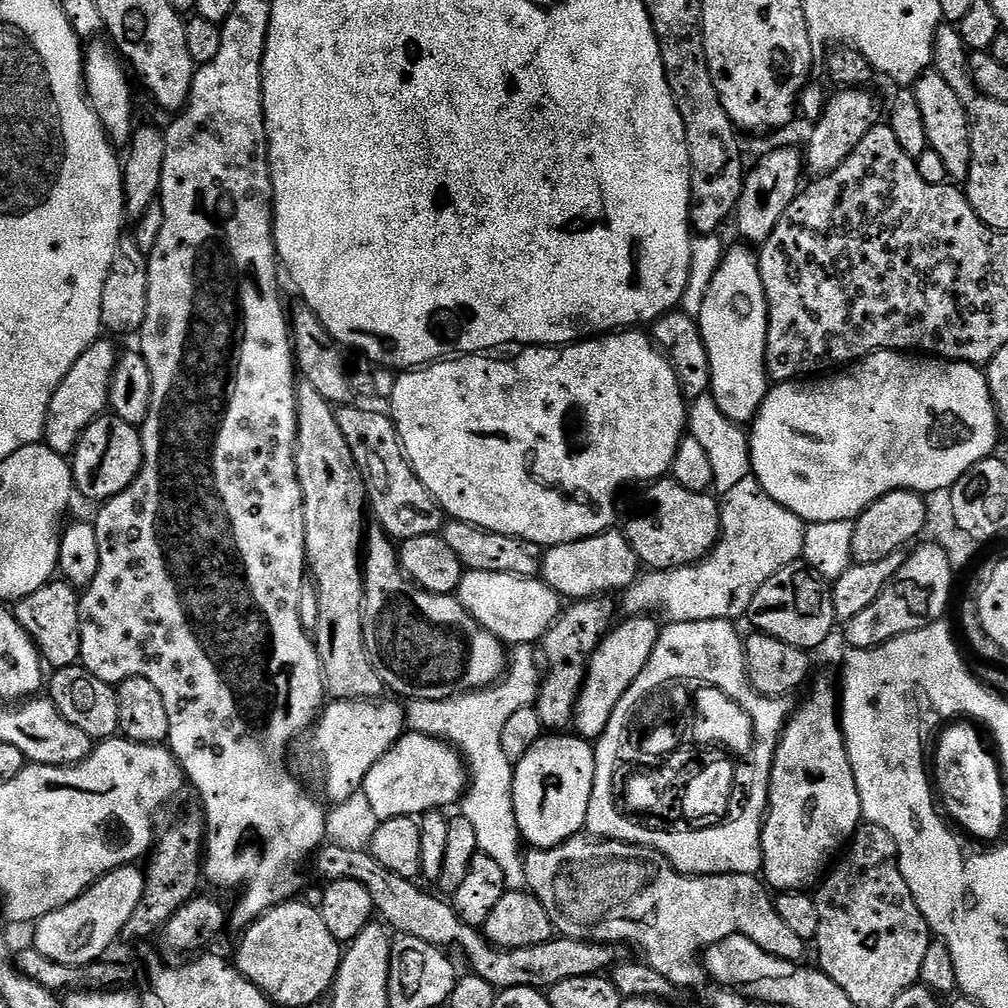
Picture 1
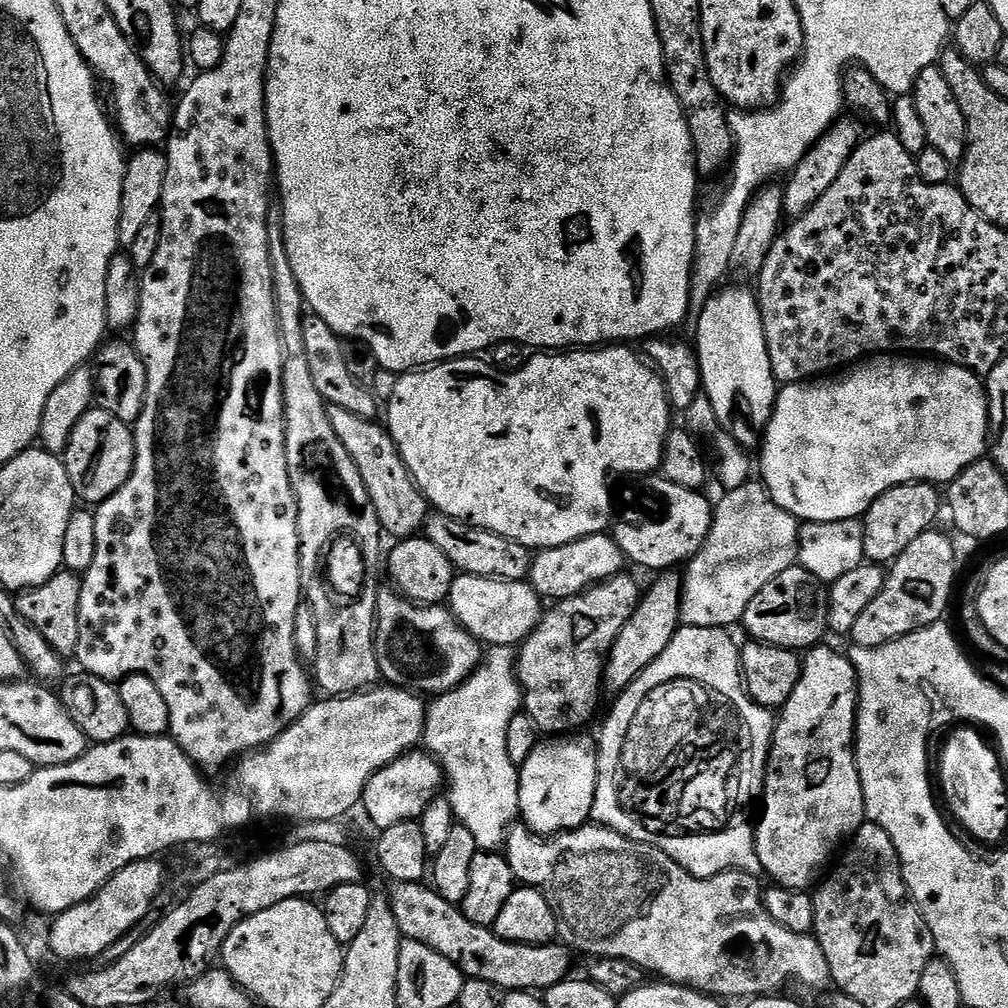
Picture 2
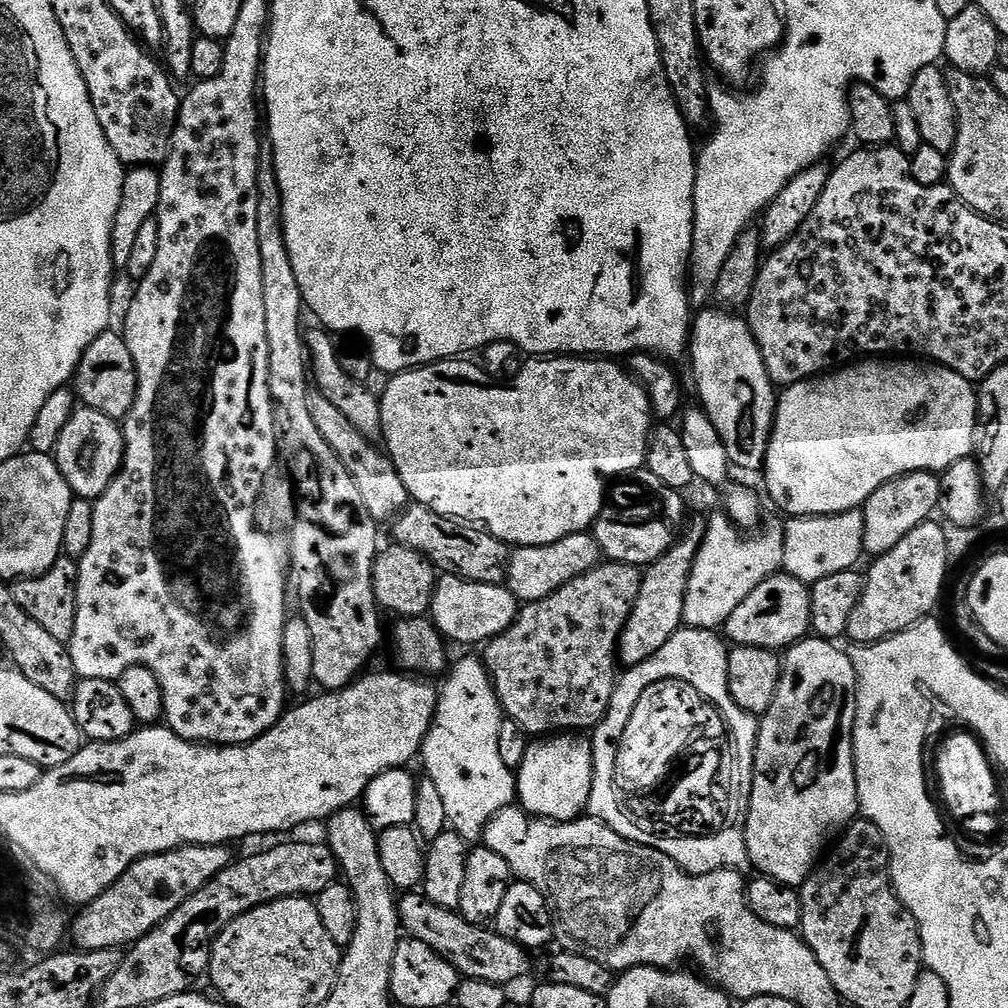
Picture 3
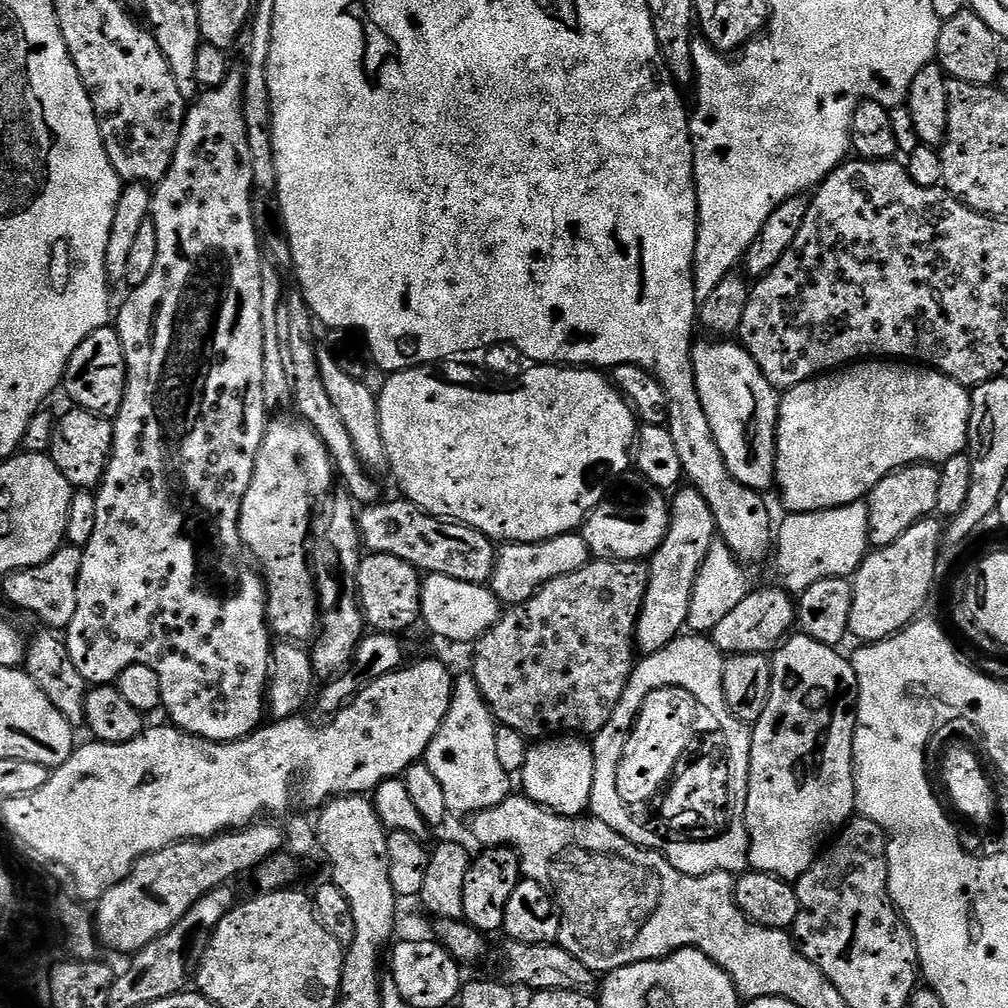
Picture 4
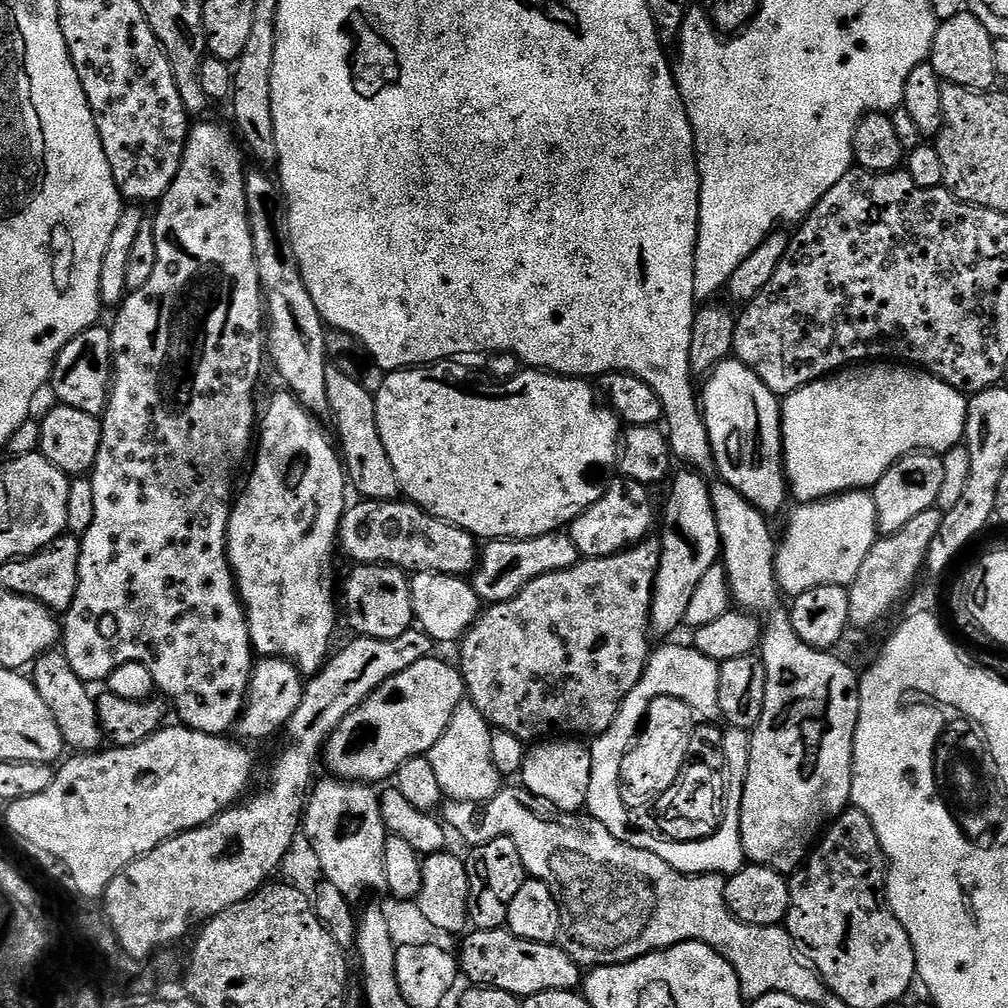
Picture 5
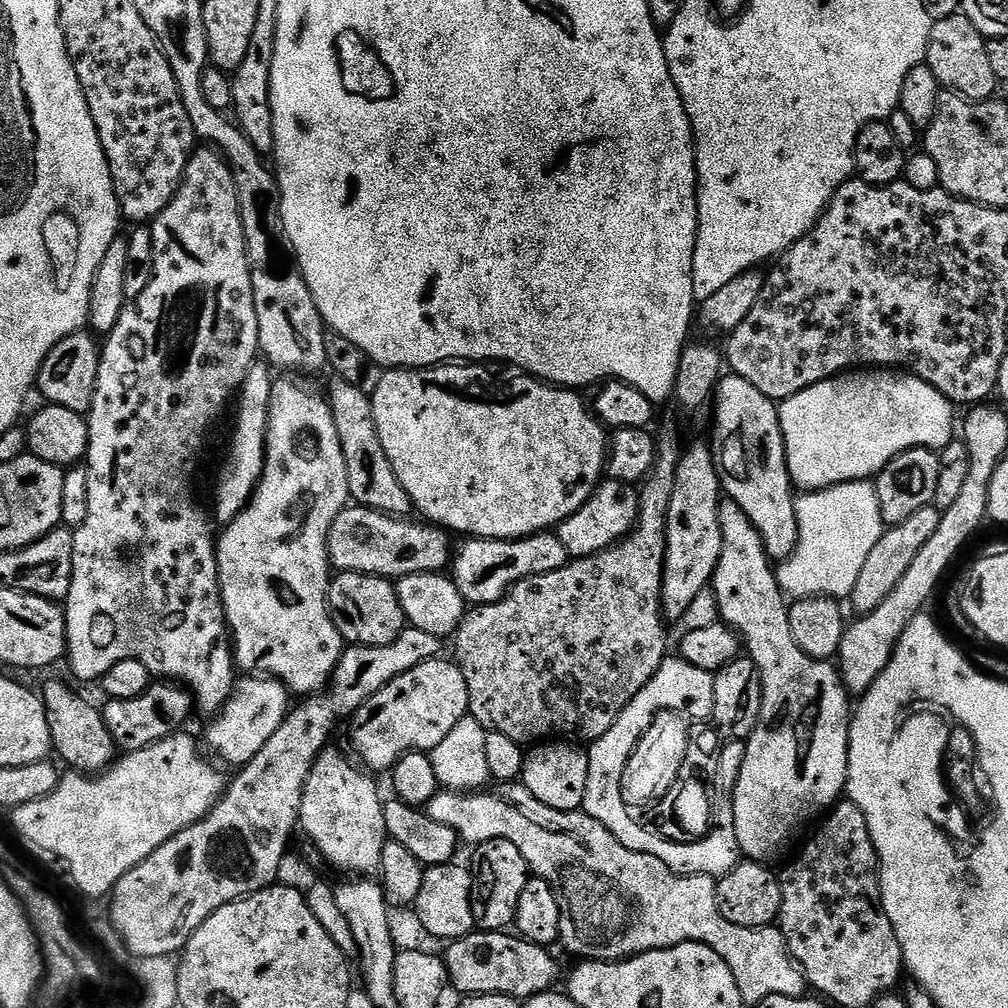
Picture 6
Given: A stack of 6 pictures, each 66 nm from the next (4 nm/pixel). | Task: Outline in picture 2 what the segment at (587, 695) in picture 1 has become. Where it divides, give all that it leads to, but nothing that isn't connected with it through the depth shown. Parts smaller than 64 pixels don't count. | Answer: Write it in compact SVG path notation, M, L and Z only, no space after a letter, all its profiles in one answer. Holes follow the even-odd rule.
M665 570L655 577L649 588L641 595L640 604L634 610L632 617L626 622L626 626L622 626L622 630L618 634L618 638L614 642L614 646L608 652L608 658L604 666L603 687L612 691L612 694L618 694L622 690L626 690L626 686L630 686L630 682L634 682L634 678L638 678L638 674L642 670L646 670L646 666L650 666L650 662L654 662L654 658L658 658L658 654L662 654L662 650L666 650L666 646L670 642L670 638L674 638L677 628L681 627L680 622L680 594L682 591L682 576L679 571Z

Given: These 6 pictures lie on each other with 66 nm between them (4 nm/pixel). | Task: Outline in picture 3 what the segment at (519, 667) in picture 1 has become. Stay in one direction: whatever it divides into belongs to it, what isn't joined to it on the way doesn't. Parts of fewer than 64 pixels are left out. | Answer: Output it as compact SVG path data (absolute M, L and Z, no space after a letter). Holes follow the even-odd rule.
M479 655L464 656L455 664L456 661L443 677L444 688L442 684L438 692L441 701L452 701L449 709L437 707L428 737L424 739L422 761L428 771L425 772L427 779L434 782L446 805L448 828L465 842L480 842L485 826L504 808L513 807L518 796L517 773L502 762L502 753L498 751L498 730L502 730L506 717L503 708L488 708L484 701L495 701L496 691L483 659Z

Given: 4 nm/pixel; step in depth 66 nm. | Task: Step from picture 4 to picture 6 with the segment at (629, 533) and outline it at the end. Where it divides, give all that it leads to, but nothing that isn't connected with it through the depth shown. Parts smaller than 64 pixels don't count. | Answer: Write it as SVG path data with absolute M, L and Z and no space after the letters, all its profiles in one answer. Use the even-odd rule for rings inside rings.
M609 479L597 487L591 498L578 511L559 524L555 534L562 546L566 546L569 557L593 556L624 539L632 531L639 509L639 491L633 485Z

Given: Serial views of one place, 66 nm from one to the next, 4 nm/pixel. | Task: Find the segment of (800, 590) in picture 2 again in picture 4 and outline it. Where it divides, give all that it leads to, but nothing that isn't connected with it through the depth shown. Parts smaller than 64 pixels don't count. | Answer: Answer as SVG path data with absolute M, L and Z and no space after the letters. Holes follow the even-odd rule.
M764 588L761 592L749 591L748 596L742 598L742 602L738 602L738 606L734 606L734 610L730 610L730 614L726 614L726 618L722 618L722 622L718 622L718 626L712 628L710 638L718 650L728 656L771 653L793 631L791 628L794 628L798 620L796 605L797 601L793 597L791 600L780 588Z

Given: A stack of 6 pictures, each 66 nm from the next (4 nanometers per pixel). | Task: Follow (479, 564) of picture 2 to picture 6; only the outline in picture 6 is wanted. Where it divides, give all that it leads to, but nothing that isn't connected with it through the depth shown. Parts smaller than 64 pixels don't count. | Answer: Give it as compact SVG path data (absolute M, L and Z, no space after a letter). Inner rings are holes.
M349 506L343 508L332 523L328 535L328 559L336 572L361 572L389 578L423 572L443 573L454 556L451 539L453 537L445 529L431 522Z

